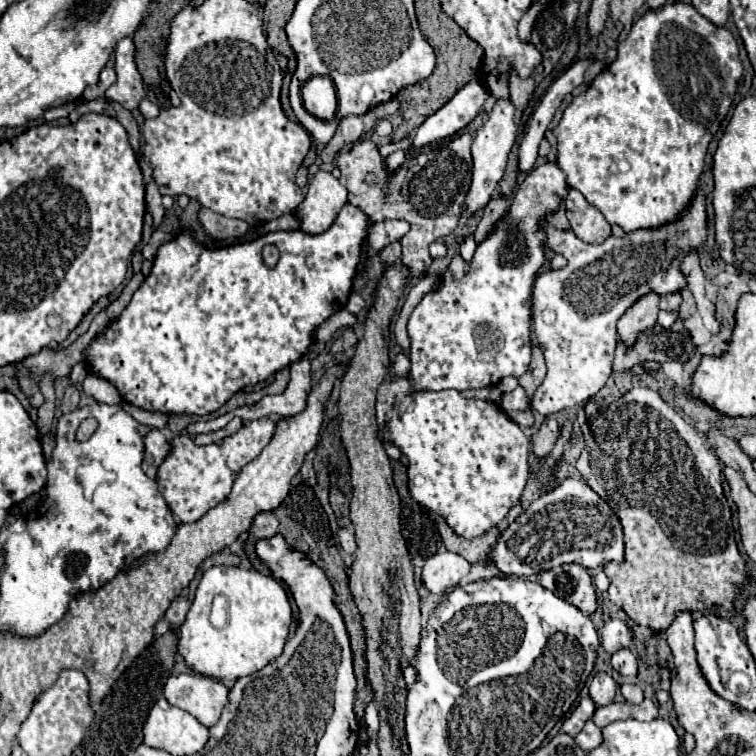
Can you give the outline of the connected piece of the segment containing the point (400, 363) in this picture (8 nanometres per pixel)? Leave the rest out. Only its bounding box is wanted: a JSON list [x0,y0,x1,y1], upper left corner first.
[392,352,410,378]

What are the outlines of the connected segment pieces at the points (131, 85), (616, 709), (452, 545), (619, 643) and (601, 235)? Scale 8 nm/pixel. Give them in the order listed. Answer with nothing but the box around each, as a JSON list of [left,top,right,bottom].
[[104,38,146,110],[592,702,630,728],[438,520,500,564],[602,618,630,654],[566,188,612,244]]

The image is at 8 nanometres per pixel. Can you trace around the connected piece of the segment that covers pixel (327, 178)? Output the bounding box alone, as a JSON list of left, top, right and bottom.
[296,170,346,234]

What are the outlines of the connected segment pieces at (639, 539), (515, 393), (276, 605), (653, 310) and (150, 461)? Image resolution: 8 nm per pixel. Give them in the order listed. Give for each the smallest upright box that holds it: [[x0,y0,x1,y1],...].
[[576,388,754,630],[500,388,528,412],[178,566,292,682],[618,294,658,344],[142,430,170,478]]

